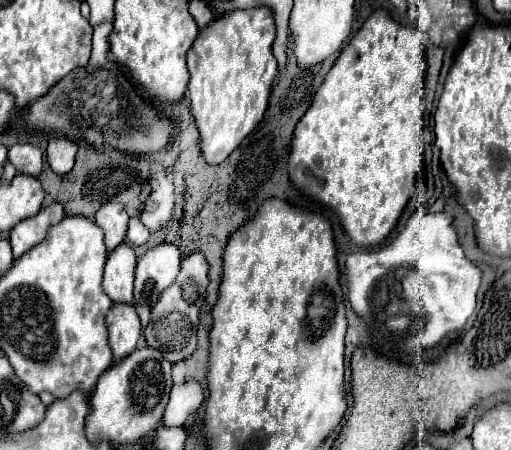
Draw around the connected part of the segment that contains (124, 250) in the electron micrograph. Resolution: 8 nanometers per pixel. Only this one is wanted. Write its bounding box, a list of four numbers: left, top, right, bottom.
[102,242,136,304]

